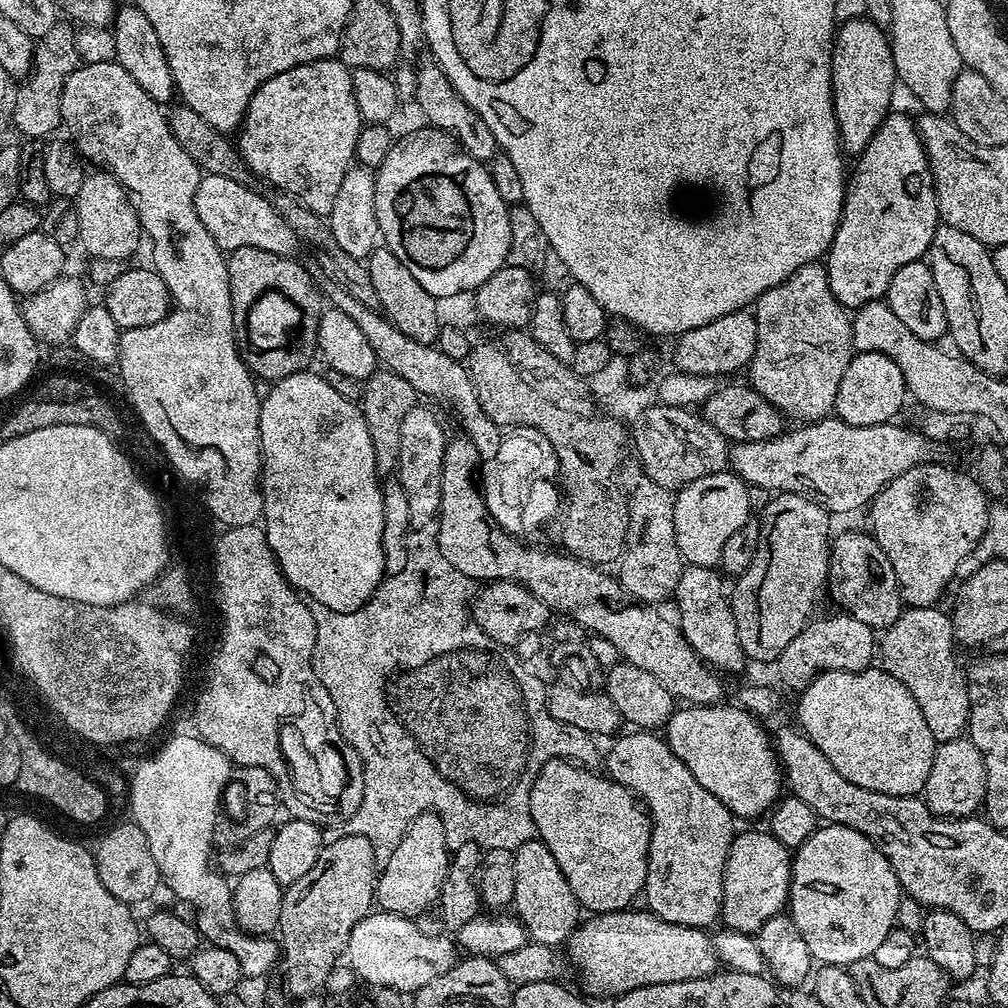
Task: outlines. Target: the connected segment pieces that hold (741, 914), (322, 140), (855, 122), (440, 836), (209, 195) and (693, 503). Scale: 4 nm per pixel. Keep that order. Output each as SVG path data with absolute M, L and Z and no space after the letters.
M737 831L732 838L730 854L726 858L726 870L722 882L722 910L720 920L725 929L754 934L770 918L781 915L785 911L788 895L790 894L790 882L792 881L793 853L778 838L772 836L771 831L764 832L740 832Z
M338 58L315 60L309 64L294 66L294 70L286 70L282 74L274 74L274 78L262 82L262 86L258 86L254 98L250 98L250 106L246 110L244 119L240 122L238 129L238 137L240 136L240 140L238 139L238 151L240 157L246 162L248 169L263 181L265 185L273 184L271 187L275 191L284 192L287 196L293 196L298 202L302 202L302 206L314 210L314 214L327 217L334 206L334 198L338 198L338 189L342 187L342 178L346 178L348 169L353 167L356 158L356 143L358 142L358 134L360 133L361 127L362 121L358 114L358 102L354 102L352 69L347 68Z
M867 18L843 21L837 27L832 41L832 101L840 143L845 153L858 154L867 146L870 138L874 138L878 126L893 107L892 91L895 88L898 88L898 81L889 33L883 32L876 23Z
M426 811L418 814L408 824L408 829L404 831L402 842L394 854L379 869L376 878L376 899L381 912L396 912L399 916L415 917L419 912L427 912L440 899L440 892L446 882L448 873L448 862L450 859L450 849L446 842L446 830L442 826L442 818L434 811Z
M204 174L201 175L198 190L194 194L194 210L198 210L198 219L202 222L202 226L206 226L210 238L214 238L216 245L225 253L238 250L242 246L254 246L258 250L270 250L270 254L295 257L296 248L301 247L300 240L294 234L294 230L286 226L286 218L278 214L271 199L264 195L263 191L255 192L246 186L238 186L238 182L230 182L230 178Z
M725 470L706 474L675 493L674 534L681 556L689 564L716 568L723 558L723 547L733 533L737 533L748 522L749 485L735 472Z

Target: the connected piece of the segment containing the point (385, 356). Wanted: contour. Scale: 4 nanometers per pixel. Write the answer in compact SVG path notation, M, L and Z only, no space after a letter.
M329 283L326 288L326 298L329 305L342 313L349 315L361 328L362 334L369 340L369 345L377 358L377 361L389 372L394 372L406 379L410 386L415 388L417 395L430 396L448 402L454 410L463 426L463 433L474 442L475 449L481 461L494 458L495 452L501 445L503 436L501 427L489 418L478 402L477 392L473 388L472 379L469 377L467 367L442 353L436 345L414 341L402 334L387 317L379 311L366 308L359 300L337 284Z

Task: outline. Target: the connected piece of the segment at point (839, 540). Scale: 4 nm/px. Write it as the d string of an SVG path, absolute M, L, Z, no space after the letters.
M840 532L831 537L826 592L832 595L834 603L844 607L841 609L847 615L858 618L858 622L880 634L898 622L906 605L900 597L898 578L894 566L890 566L890 558L886 558L876 537L864 532Z

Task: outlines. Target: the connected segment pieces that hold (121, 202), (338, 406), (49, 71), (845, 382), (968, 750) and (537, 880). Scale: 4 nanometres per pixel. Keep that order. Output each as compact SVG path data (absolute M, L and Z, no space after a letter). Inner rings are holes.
M99 170L93 174L85 175L82 182L82 190L74 197L76 213L78 214L78 230L80 231L79 243L89 252L89 257L97 260L119 260L127 261L127 256L132 256L140 248L142 241L142 229L140 219L136 213L136 205L130 199L124 187L116 180L116 177L107 170Z
M312 370L290 374L275 381L267 393L263 393L260 402L260 493L264 499L262 527L266 542L276 555L278 566L289 584L308 600L317 600L335 612L353 612L362 607L385 579L384 559L382 558L382 484L376 475L374 462L374 442L370 442L370 430L361 405L354 400L342 398L334 386L323 375L315 376Z
M57 22L55 26L42 34L35 41L32 70L23 81L20 89L15 89L12 104L12 124L24 135L24 138L51 137L57 127L61 127L60 95L66 78L75 68L79 68L82 61L80 51L76 48L76 32L73 25L68 22ZM16 96L16 101L15 100Z
M856 352L851 362L846 366L846 374L842 374L842 383L838 386L838 398L834 412L839 420L850 426L878 426L895 421L899 417L896 415L899 414L904 400L906 401L906 389L898 362L886 358L886 354Z
M967 738L943 741L934 754L934 762L930 766L930 778L926 778L926 786L922 799L930 811L936 816L949 820L960 820L981 811L986 794L986 762Z
M538 838L527 840L514 849L514 905L515 915L519 916L533 944L567 945L568 939L576 931L582 920L580 903L574 898L574 890L566 883L554 854Z

